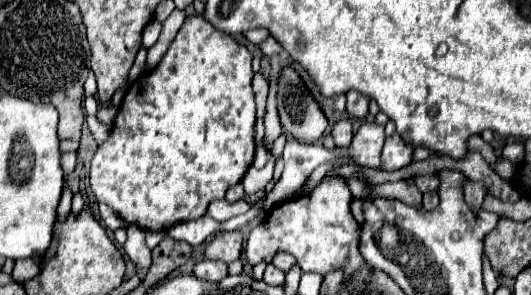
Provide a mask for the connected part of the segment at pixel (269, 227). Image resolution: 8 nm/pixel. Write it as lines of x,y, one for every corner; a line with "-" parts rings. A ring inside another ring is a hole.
322,180
310,194
290,198
282,204
276,204
256,228
252,228
246,244
246,260
250,266
260,262
270,264
278,252
292,254
298,260
302,272
318,272
328,274
344,266
346,278
356,270
368,266
364,258
360,258
358,238
360,226
352,218
350,212
352,194
344,180

